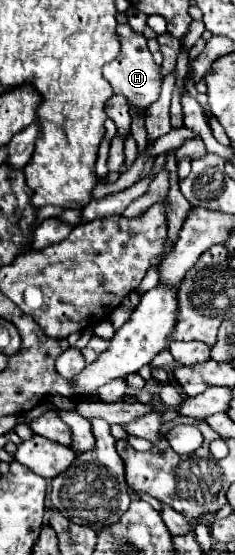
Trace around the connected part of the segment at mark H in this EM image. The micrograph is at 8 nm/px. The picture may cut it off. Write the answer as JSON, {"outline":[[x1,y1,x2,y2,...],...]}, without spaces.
{"outline":[[119,24,117,34,121,40,121,52,113,62,103,66,103,76,111,84,113,92,123,94,129,100,129,104,135,104,145,110,149,104,153,104,159,98,161,80,163,80,161,66,153,62,153,56,147,48,147,40,141,34,135,34,129,24]]}

